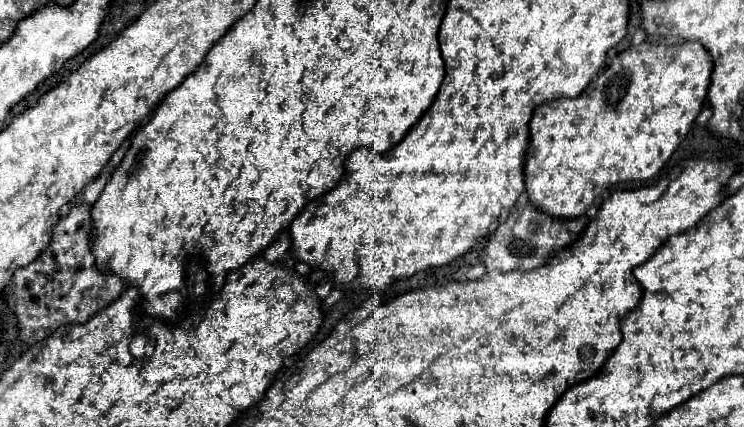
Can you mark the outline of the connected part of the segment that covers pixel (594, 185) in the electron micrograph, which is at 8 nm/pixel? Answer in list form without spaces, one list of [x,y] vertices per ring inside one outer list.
[[[642,42],[636,48],[620,52],[578,98],[560,98],[538,106],[528,124],[530,144],[524,160],[524,182],[530,204],[544,214],[548,212],[548,216],[570,220],[584,216],[614,182],[650,180],[660,174],[700,114],[710,74],[710,54],[698,42],[682,42],[676,46],[650,46]]]

